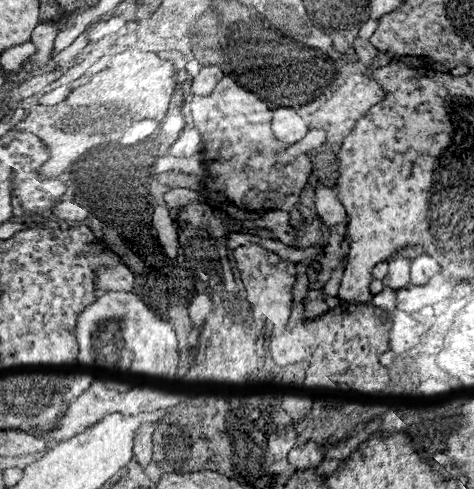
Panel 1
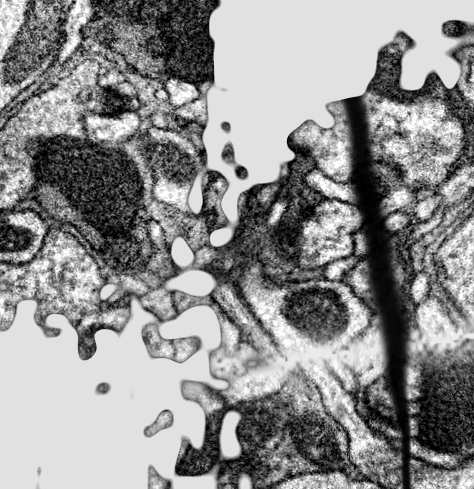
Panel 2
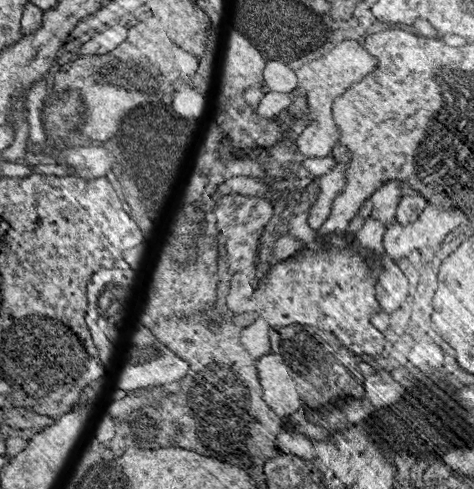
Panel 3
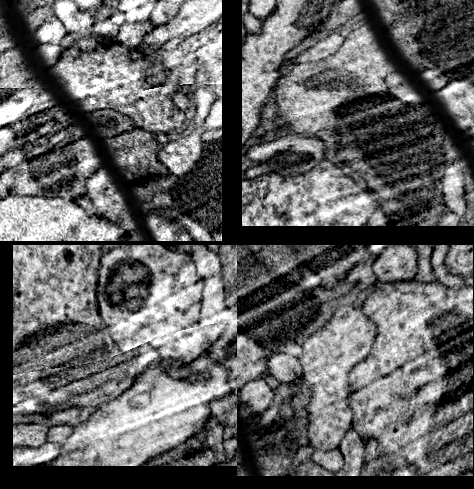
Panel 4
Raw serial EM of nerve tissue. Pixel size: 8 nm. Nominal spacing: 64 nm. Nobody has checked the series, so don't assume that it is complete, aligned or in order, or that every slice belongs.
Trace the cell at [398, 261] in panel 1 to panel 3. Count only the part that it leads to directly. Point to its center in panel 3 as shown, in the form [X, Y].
[385, 203]

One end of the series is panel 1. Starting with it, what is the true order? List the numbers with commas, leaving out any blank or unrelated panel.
1, 3, 4, 2

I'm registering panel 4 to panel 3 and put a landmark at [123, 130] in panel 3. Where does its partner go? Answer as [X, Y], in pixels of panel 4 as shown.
[345, 119]

